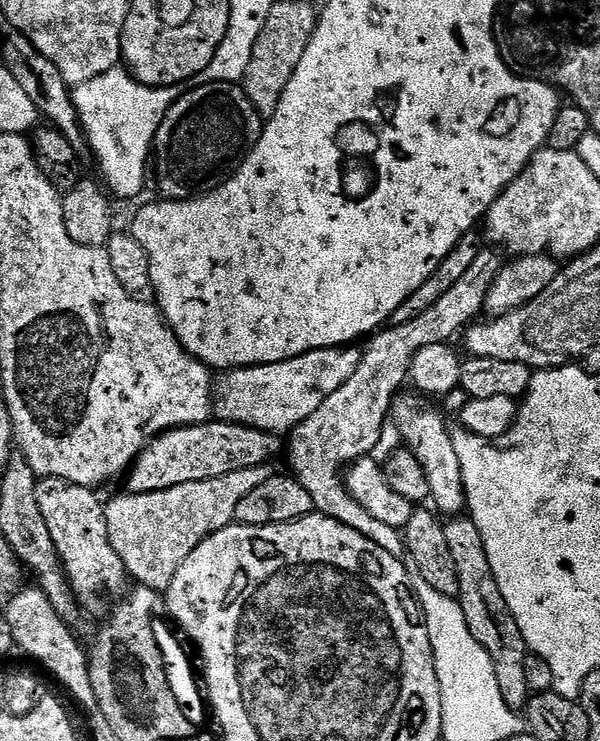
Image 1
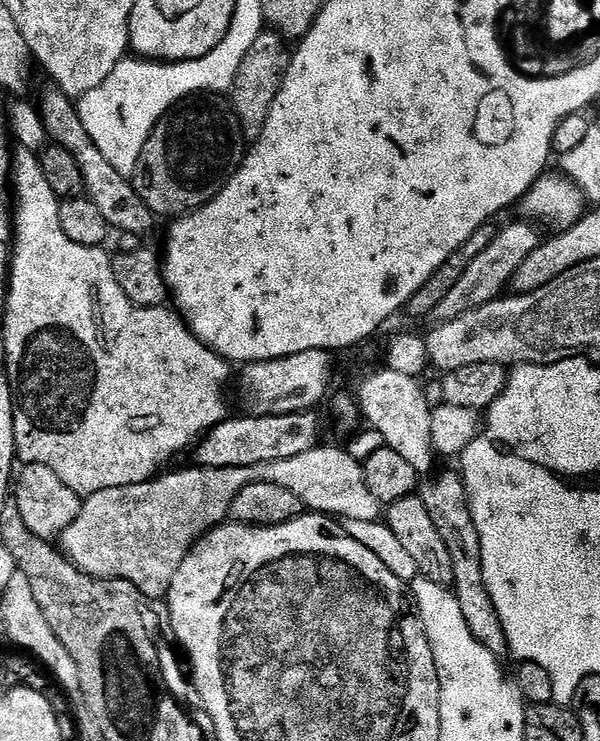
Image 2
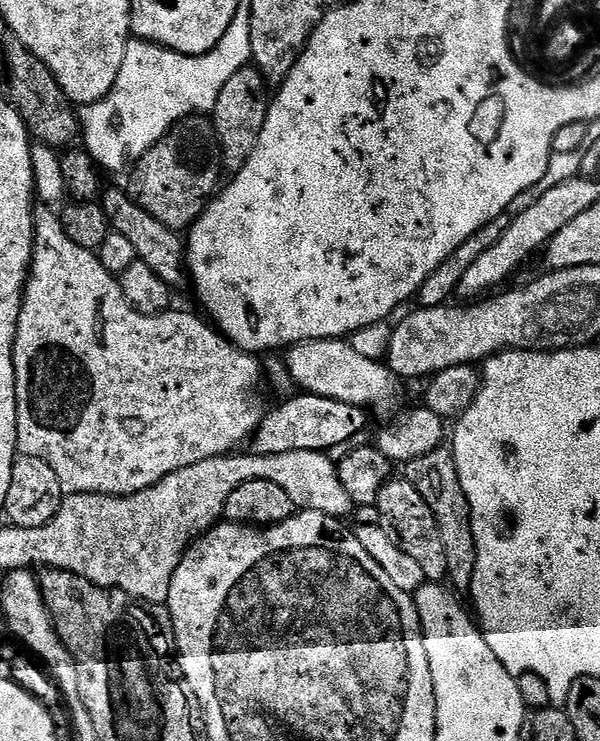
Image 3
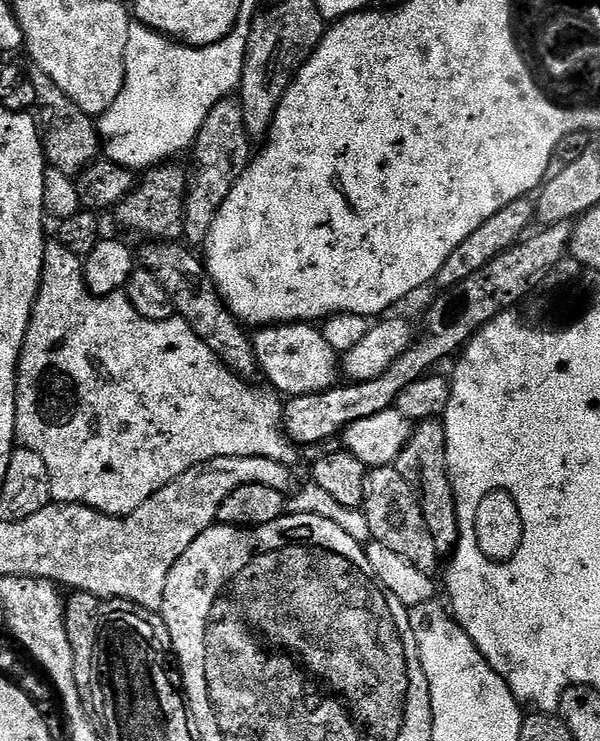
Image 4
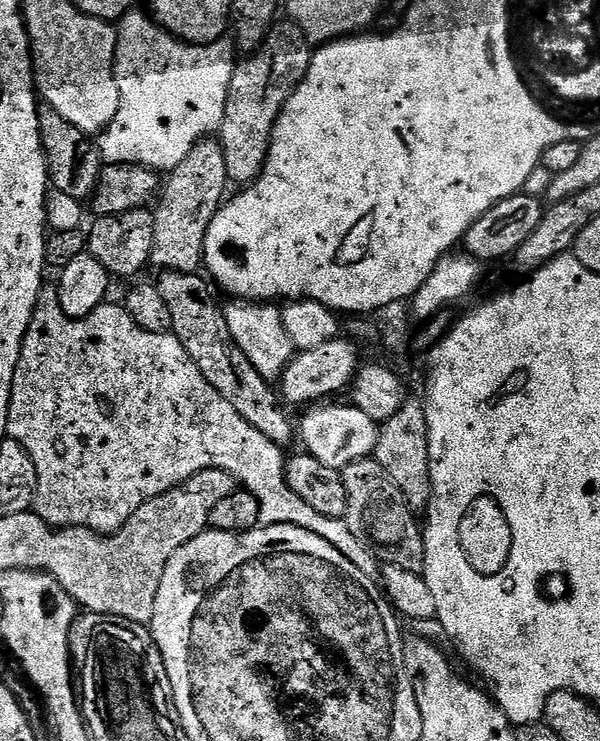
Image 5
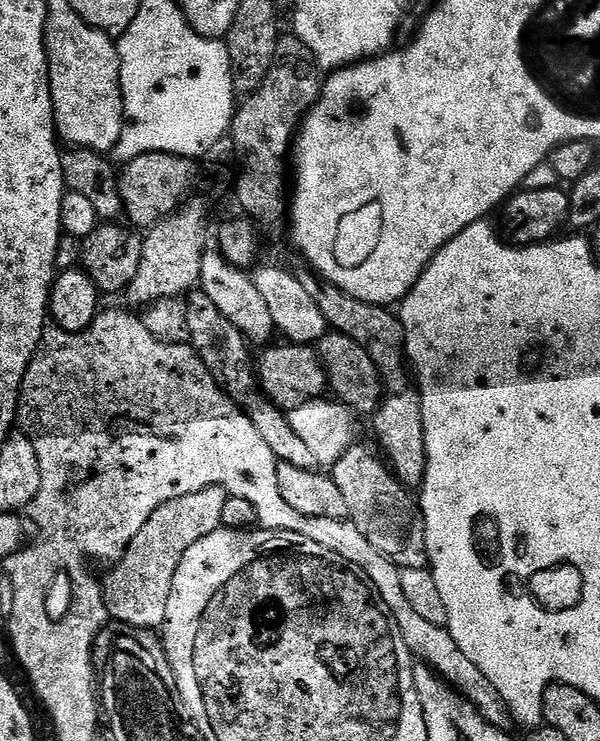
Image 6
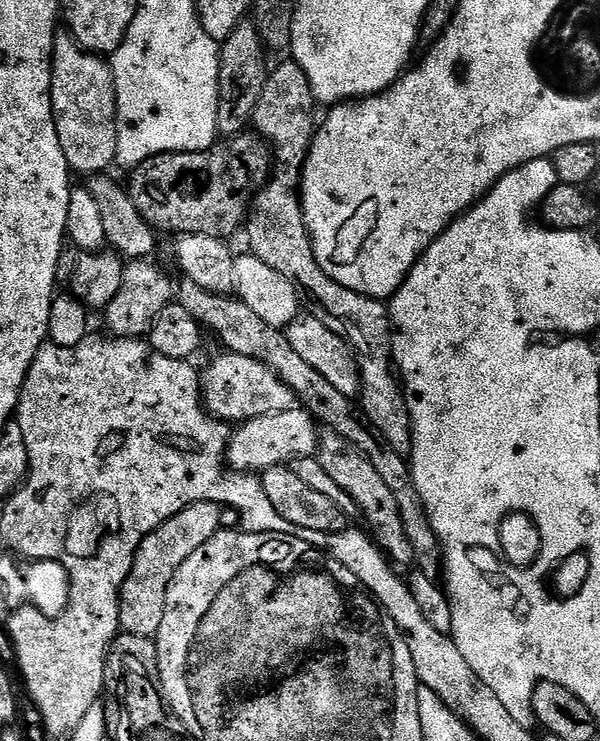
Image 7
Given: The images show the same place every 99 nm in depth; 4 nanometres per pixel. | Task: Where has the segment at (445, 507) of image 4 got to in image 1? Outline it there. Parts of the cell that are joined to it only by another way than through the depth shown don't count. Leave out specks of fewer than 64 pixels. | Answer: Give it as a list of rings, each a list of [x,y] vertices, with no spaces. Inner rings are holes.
[[[464,514],[451,517],[444,524],[444,533],[446,546],[450,546],[450,555],[456,563],[456,573],[460,583],[458,599],[466,614],[470,634],[474,634],[476,641],[487,650],[492,661],[496,663],[496,677],[506,702],[511,704],[513,709],[523,709],[530,699],[528,676],[524,673],[526,645],[514,618],[508,615],[508,607],[502,598],[502,590],[498,590],[498,582],[490,570],[490,558],[486,556],[482,534],[475,522]]]

